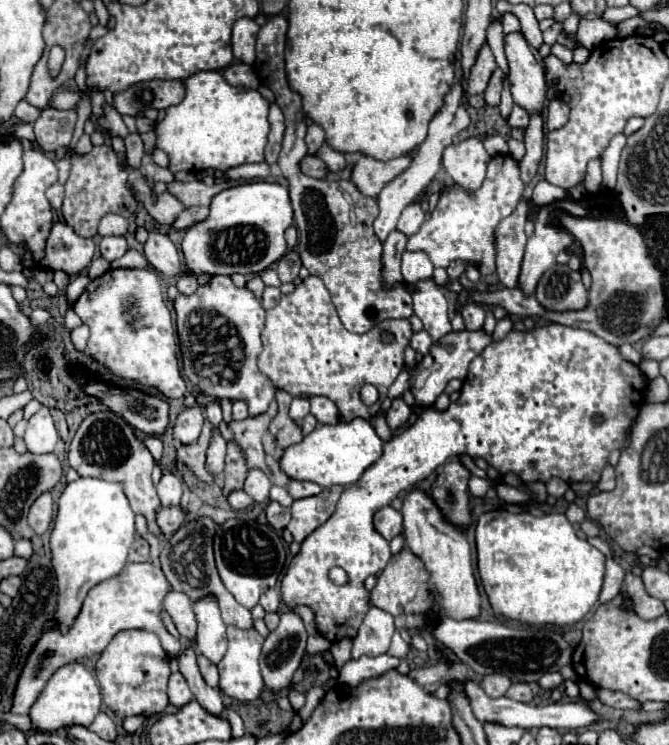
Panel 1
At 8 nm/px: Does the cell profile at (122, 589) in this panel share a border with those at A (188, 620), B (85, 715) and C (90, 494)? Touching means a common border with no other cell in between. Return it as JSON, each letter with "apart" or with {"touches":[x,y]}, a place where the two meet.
{"A":{"touches":[164,598]},"B":{"touches":[47,681]},"C":{"touches":[84,600]}}

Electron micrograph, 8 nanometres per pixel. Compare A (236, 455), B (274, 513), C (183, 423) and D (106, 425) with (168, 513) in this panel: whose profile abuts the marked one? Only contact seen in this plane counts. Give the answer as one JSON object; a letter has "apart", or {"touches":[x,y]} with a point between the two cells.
{"A":"apart","B":"apart","C":"apart","D":{"touches":[156,520]}}

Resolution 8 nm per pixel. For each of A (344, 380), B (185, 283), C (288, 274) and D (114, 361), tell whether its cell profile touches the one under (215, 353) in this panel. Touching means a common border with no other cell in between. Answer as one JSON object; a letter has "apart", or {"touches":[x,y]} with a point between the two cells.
{"A":{"touches":[260,354]},"B":{"touches":[187,295]},"C":"apart","D":{"touches":[176,342]}}

